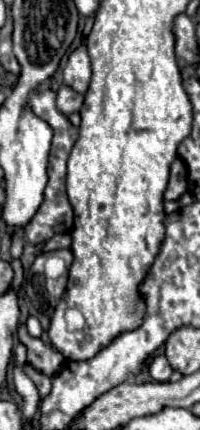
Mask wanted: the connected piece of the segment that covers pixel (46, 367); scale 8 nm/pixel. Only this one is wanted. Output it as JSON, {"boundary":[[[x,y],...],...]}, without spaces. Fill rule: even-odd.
{"boundary":[[[21,341],[21,343],[29,343],[29,347],[27,347],[29,349],[27,351],[27,363],[33,369],[45,373],[47,377],[53,377],[59,371],[59,367],[65,363],[65,357],[61,353],[51,353],[45,347],[43,341]],[[35,347],[39,347],[39,349],[35,349]]]}

